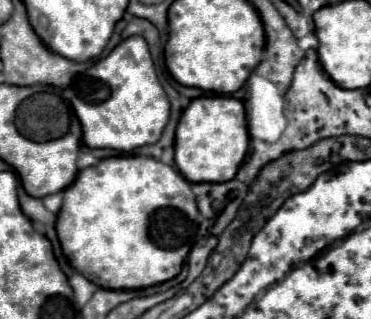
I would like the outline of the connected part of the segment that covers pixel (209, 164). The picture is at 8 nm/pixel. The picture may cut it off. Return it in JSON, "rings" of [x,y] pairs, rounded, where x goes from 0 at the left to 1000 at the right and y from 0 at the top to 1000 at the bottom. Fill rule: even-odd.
{"rings":[[[536,304],[493,348],[472,429],[472,524],[515,574],[601,574],[633,555],[671,467],[655,323],[633,304]]]}

